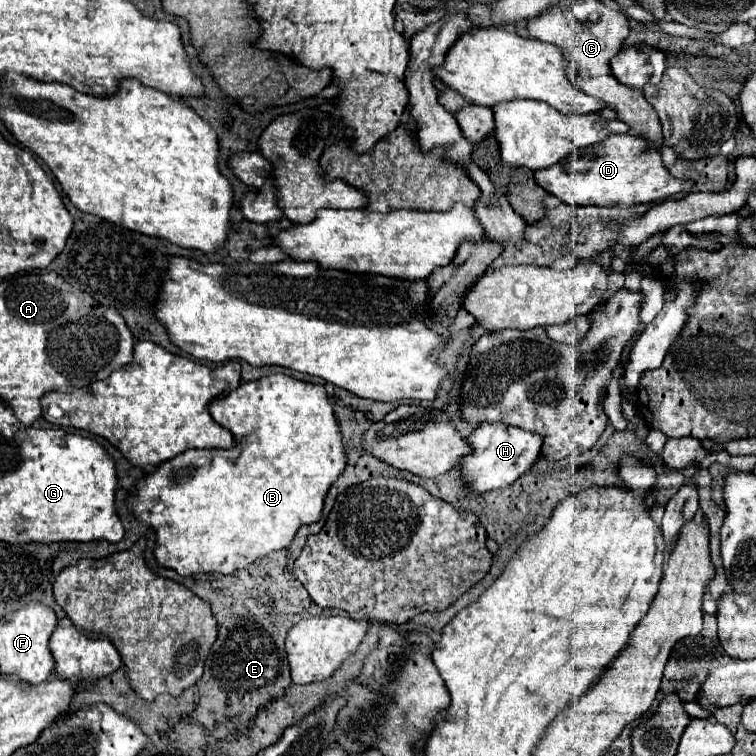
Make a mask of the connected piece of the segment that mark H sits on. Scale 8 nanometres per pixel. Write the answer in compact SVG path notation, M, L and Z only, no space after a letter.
M481 423L469 437L473 451L467 455L467 459L461 459L463 477L471 487L475 487L477 493L485 493L491 489L501 489L511 485L515 479L519 479L541 455L543 437L535 435L533 431L523 431L521 427L511 427L503 423Z

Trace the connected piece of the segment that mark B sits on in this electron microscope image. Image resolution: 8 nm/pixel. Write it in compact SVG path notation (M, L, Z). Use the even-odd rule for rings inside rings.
M273 373L219 397L209 407L211 417L235 435L235 449L197 453L195 457L175 457L155 473L149 473L135 487L131 511L139 521L157 531L157 563L175 569L179 575L223 573L229 575L273 551L285 549L301 525L319 521L323 499L335 479L347 467L347 451L339 435L323 385L299 381Z

